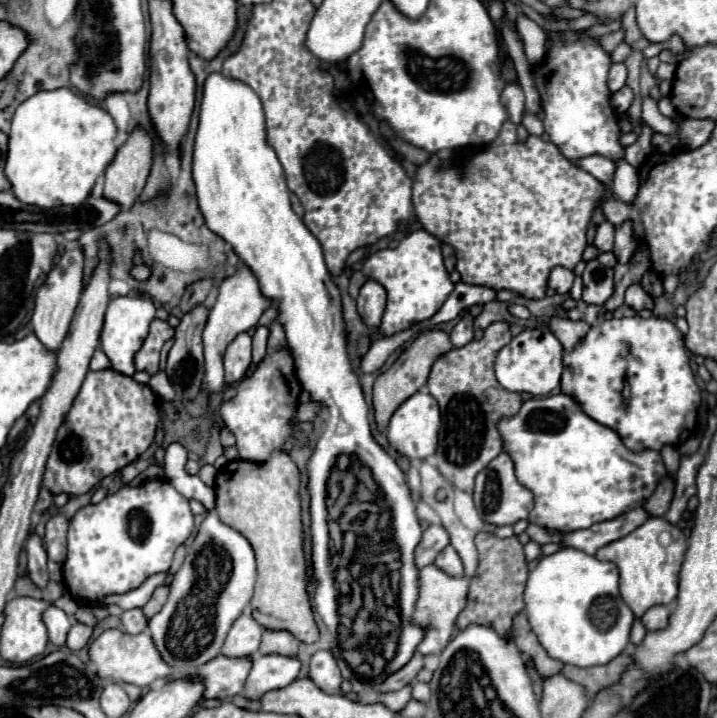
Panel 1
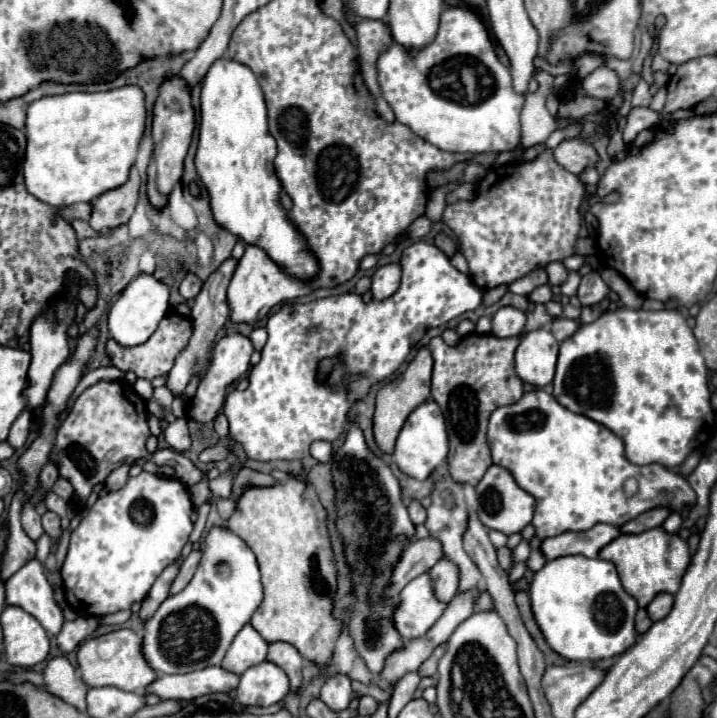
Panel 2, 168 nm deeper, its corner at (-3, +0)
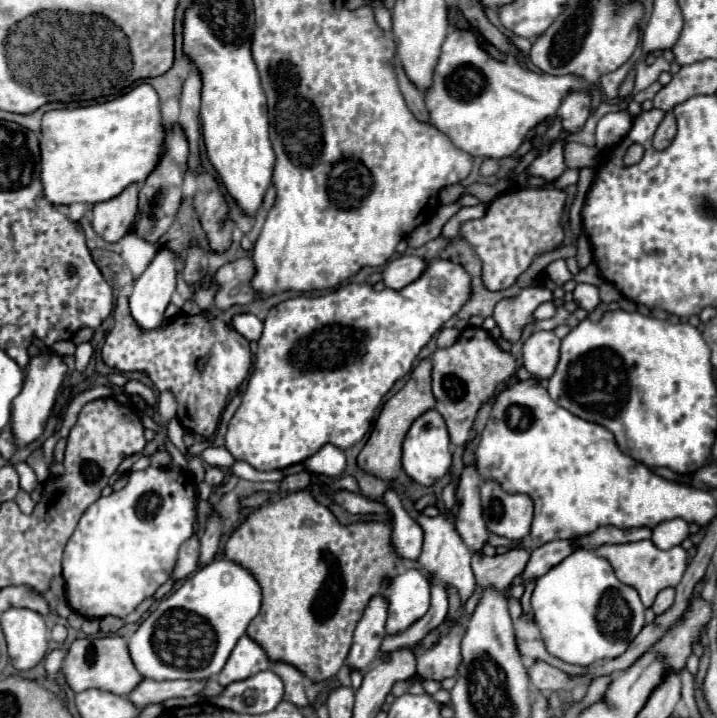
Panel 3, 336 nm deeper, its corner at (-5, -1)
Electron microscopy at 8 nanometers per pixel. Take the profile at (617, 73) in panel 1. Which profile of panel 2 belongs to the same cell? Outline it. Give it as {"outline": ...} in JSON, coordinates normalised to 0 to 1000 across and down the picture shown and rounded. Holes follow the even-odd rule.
{"outline":[[[835,93],[810,113],[810,124],[816,127],[819,135],[830,135],[830,138],[838,138],[847,143],[863,127],[863,107],[858,99],[847,96],[847,93]]]}

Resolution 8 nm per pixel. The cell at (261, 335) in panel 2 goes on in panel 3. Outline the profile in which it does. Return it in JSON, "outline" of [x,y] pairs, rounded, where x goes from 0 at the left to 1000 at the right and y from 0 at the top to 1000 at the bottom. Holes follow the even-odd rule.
{"outline":[[[333,437],[325,443],[325,457],[347,476],[358,476],[367,465],[367,448],[353,437]]]}

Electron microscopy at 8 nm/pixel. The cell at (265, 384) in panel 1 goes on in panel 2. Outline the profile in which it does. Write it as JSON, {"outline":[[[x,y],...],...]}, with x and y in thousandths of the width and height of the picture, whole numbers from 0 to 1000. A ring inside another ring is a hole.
{"outline":[[[584,336],[568,344],[559,358],[559,372],[562,372],[562,386],[556,403],[543,416],[534,416],[531,425],[522,425],[520,419],[509,422],[502,411],[484,407],[442,416],[434,422],[411,422],[411,425],[397,422],[386,436],[381,436],[372,447],[375,472],[364,486],[364,503],[347,519],[347,539],[342,545],[325,545],[314,556],[311,575],[319,586],[319,609],[305,611],[300,623],[286,625],[278,634],[278,639],[311,642],[317,639],[319,631],[325,631],[328,617],[333,617],[344,639],[367,642],[367,645],[392,642],[392,639],[406,642],[406,639],[428,636],[434,617],[442,611],[464,617],[478,606],[481,592],[487,586],[487,570],[492,567],[492,561],[506,556],[520,536],[548,522],[568,500],[573,483],[590,472],[596,458],[612,455],[629,447],[632,442],[640,442],[671,425],[668,400],[654,389],[654,383],[637,377],[626,366],[623,355],[601,338]],[[470,494],[476,497],[476,506],[481,511],[478,528],[481,525],[495,525],[495,528],[478,539],[442,531],[445,503]]]}

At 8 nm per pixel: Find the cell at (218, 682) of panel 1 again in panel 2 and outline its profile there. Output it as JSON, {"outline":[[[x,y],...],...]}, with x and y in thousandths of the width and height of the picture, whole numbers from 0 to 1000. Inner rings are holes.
{"outline":[[[286,929],[283,935],[266,935],[258,940],[222,940],[205,954],[197,968],[219,968],[222,974],[252,974],[269,976],[289,965],[317,965],[328,960],[333,940],[319,937],[308,929]]]}

